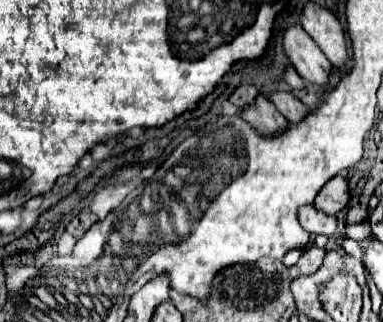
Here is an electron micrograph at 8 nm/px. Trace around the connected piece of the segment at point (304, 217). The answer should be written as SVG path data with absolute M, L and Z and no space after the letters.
M301 207L299 209L299 223L311 235L327 235L327 237L331 237L335 233L335 229L337 229L337 219L317 211L315 207Z

